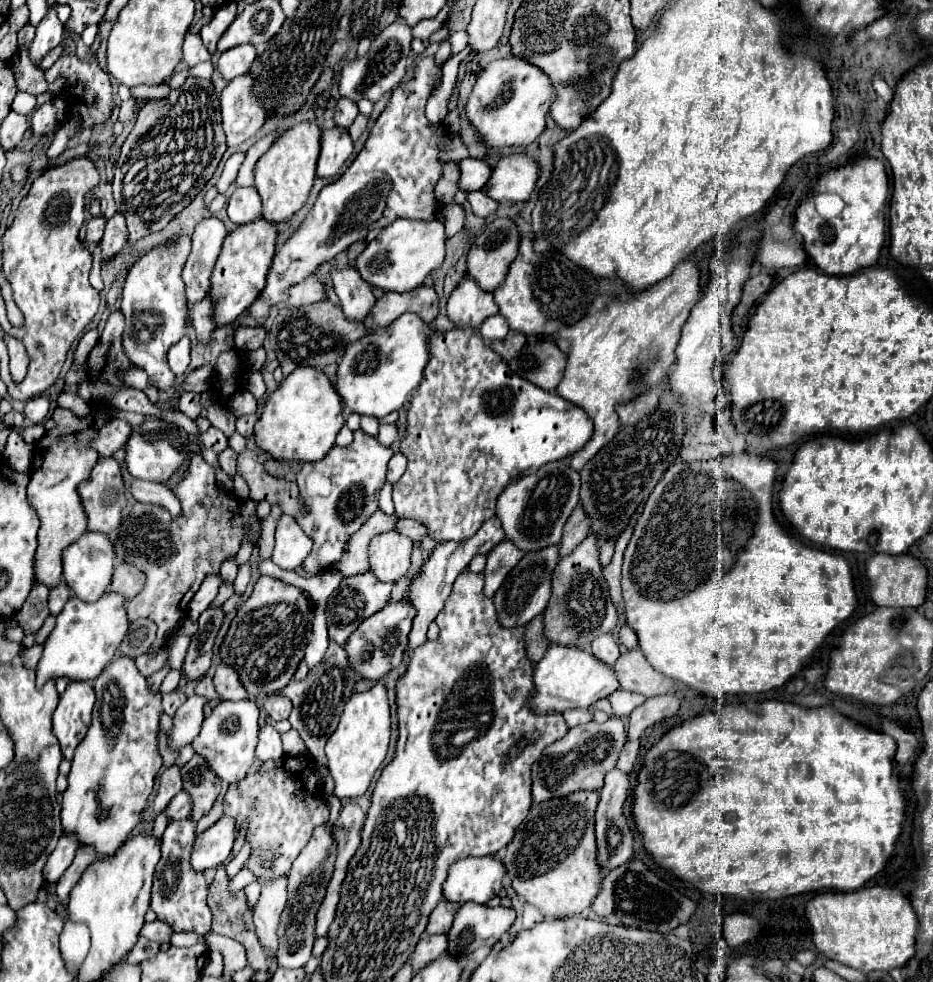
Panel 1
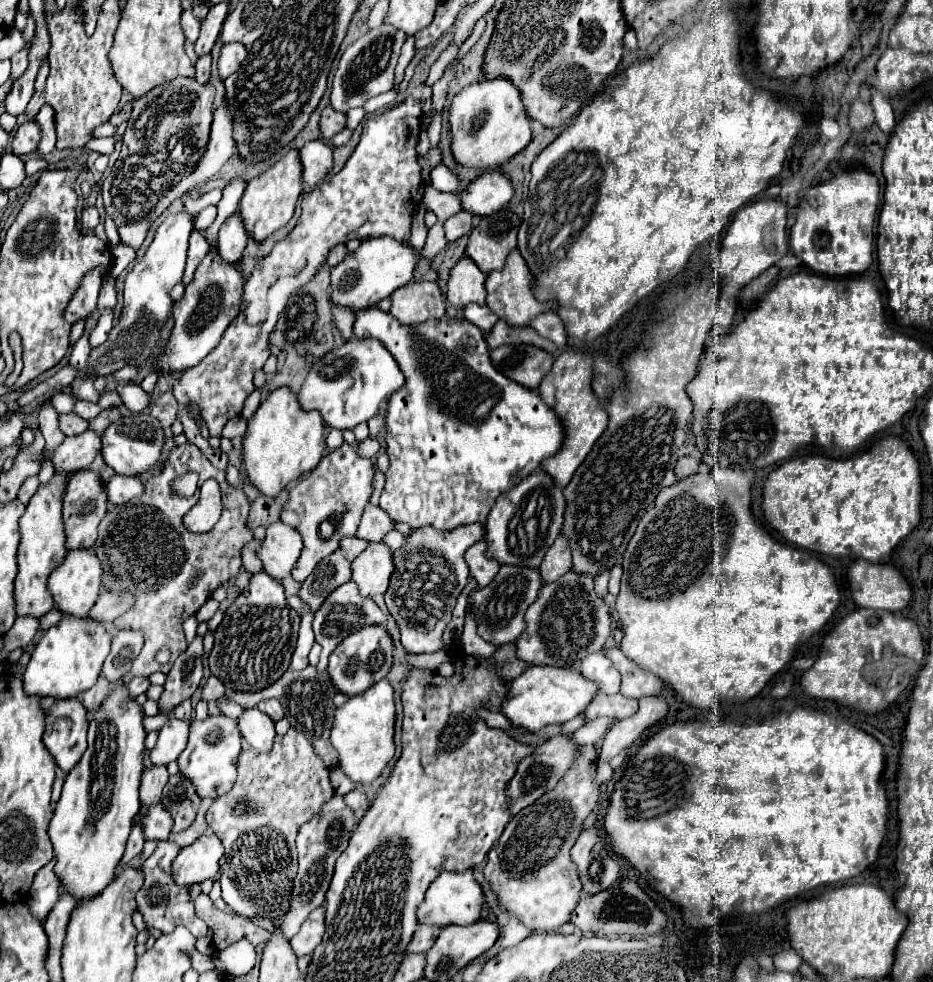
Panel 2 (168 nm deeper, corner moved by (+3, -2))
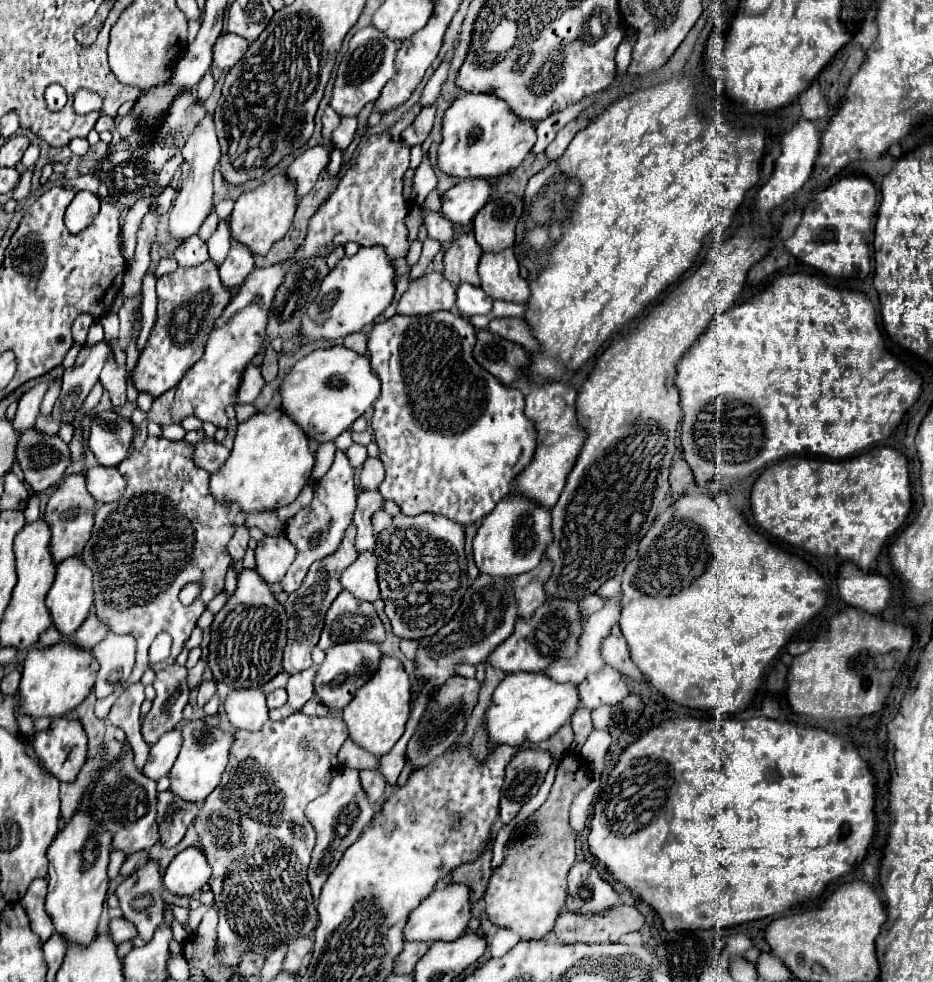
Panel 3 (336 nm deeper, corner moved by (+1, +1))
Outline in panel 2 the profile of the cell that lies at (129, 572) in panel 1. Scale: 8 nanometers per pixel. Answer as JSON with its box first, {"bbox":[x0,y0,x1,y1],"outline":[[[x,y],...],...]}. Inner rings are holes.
{"bbox":[88,592,132,624],"outline":[[[102,592],[92,610],[88,612],[88,618],[102,624],[112,624],[130,606],[132,606],[132,596],[128,596],[128,592],[120,592],[120,596],[116,596],[116,592]]]}

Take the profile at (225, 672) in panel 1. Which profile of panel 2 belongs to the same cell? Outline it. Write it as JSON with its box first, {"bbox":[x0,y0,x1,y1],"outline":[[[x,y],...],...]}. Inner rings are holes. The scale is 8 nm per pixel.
{"bbox":[202,676,226,702],"outline":[[[210,676],[208,682],[206,682],[204,688],[202,688],[202,700],[214,702],[214,700],[222,698],[224,692],[226,692],[226,690],[224,690],[224,684],[220,684],[220,680],[216,680],[214,676]]]}

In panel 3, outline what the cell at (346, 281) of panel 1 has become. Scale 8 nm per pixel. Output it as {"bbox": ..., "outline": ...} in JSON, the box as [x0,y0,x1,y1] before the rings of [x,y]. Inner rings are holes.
{"bbox":[368,311,538,525],"outline":[[[436,311],[424,317],[394,315],[374,323],[368,333],[370,363],[382,381],[382,393],[374,401],[372,417],[374,437],[386,469],[378,491],[406,515],[434,513],[470,525],[486,517],[512,491],[516,477],[534,457],[538,433],[534,433],[534,421],[524,415],[524,393],[516,387],[500,385],[498,379],[486,373],[474,361],[474,345],[474,325],[450,311]]]}

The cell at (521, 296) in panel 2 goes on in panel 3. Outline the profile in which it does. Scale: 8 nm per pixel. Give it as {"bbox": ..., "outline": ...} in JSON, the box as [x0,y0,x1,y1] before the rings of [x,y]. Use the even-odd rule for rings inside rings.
{"bbox":[478,249,530,303],"outline":[[[512,249],[500,253],[484,253],[478,265],[482,289],[488,297],[508,303],[526,303],[530,299],[530,289],[520,277],[518,261]]]}

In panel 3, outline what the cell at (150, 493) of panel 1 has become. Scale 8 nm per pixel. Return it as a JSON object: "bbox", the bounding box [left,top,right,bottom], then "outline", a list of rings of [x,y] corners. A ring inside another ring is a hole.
{"bbox":[86,465,126,503],"outline":[[[96,465],[86,473],[86,487],[96,503],[112,503],[122,497],[126,489],[126,479],[116,467]]]}

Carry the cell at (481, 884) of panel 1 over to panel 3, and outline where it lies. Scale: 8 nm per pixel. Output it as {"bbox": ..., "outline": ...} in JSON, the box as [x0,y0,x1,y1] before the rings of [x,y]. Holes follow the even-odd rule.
{"bbox":[404,885,472,943],"outline":[[[444,885],[440,889],[434,889],[410,913],[408,923],[404,927],[404,937],[408,941],[428,941],[428,943],[438,941],[438,939],[454,941],[464,933],[470,919],[472,919],[472,905],[470,905],[470,893],[466,885]]]}

